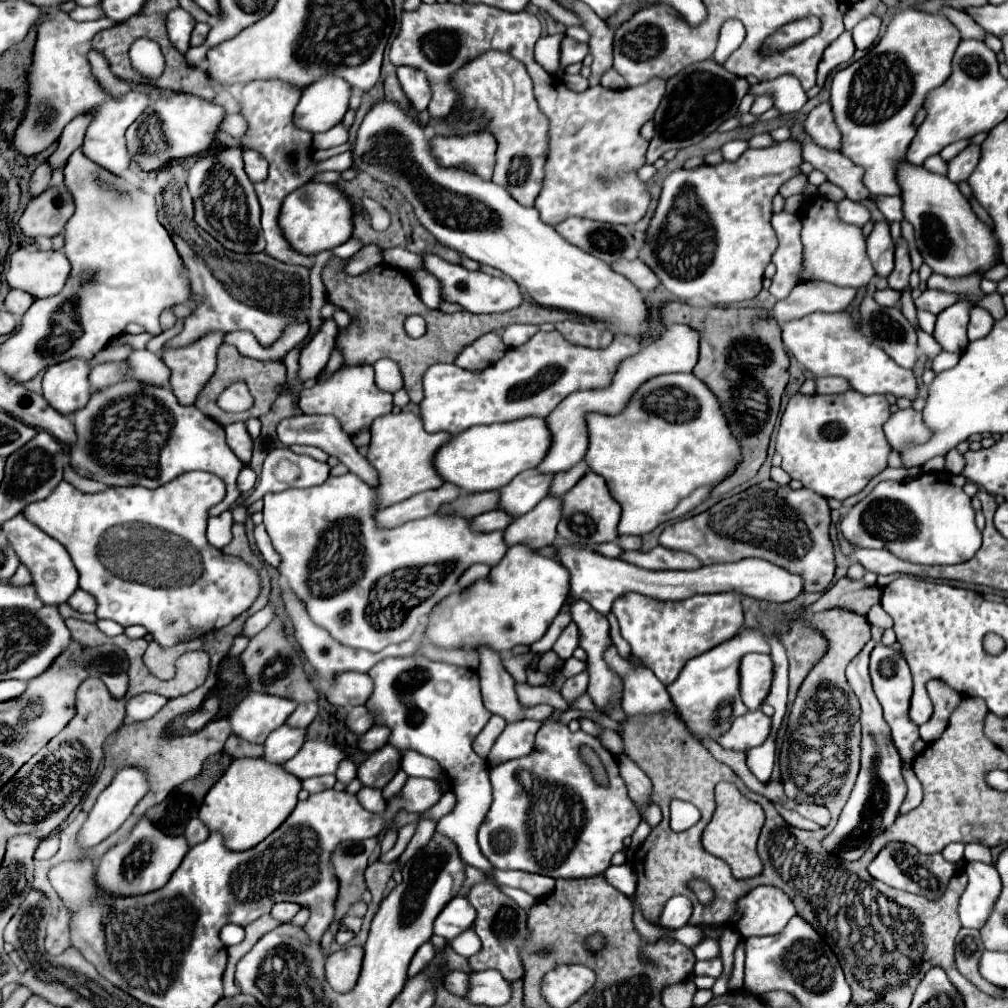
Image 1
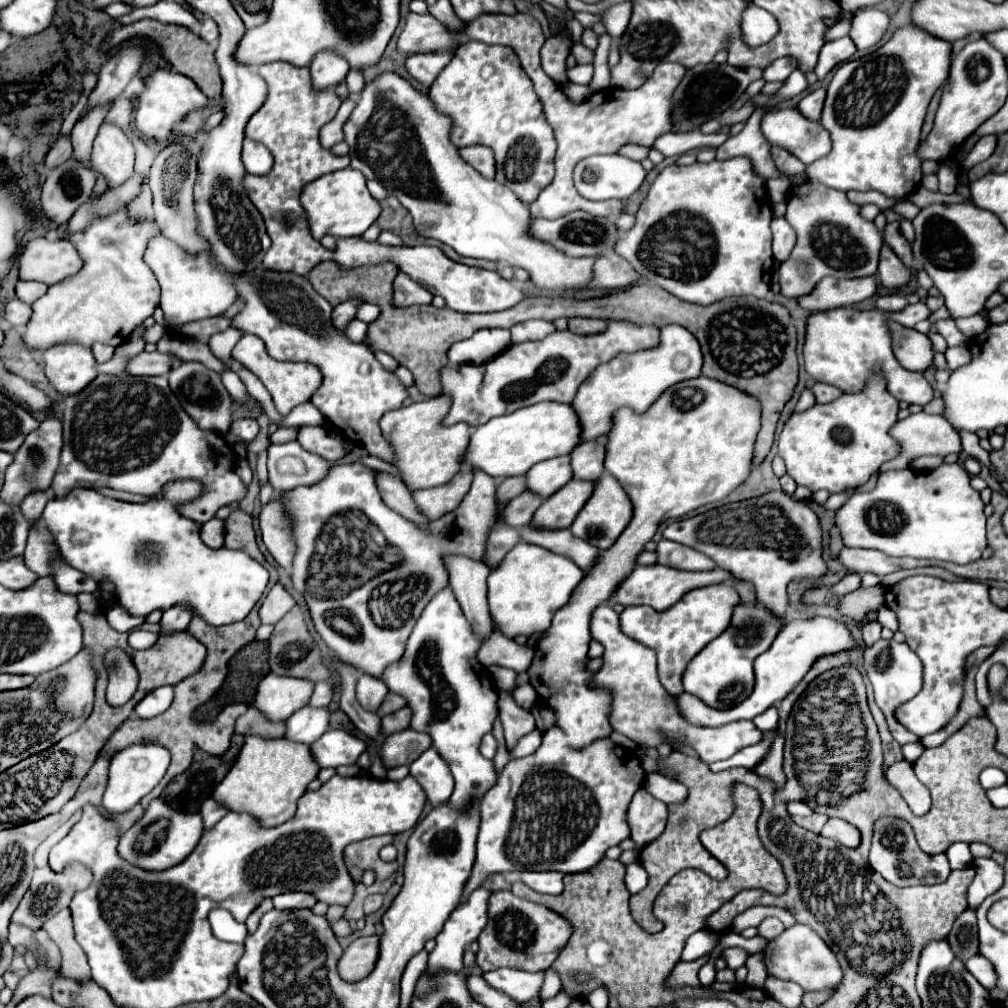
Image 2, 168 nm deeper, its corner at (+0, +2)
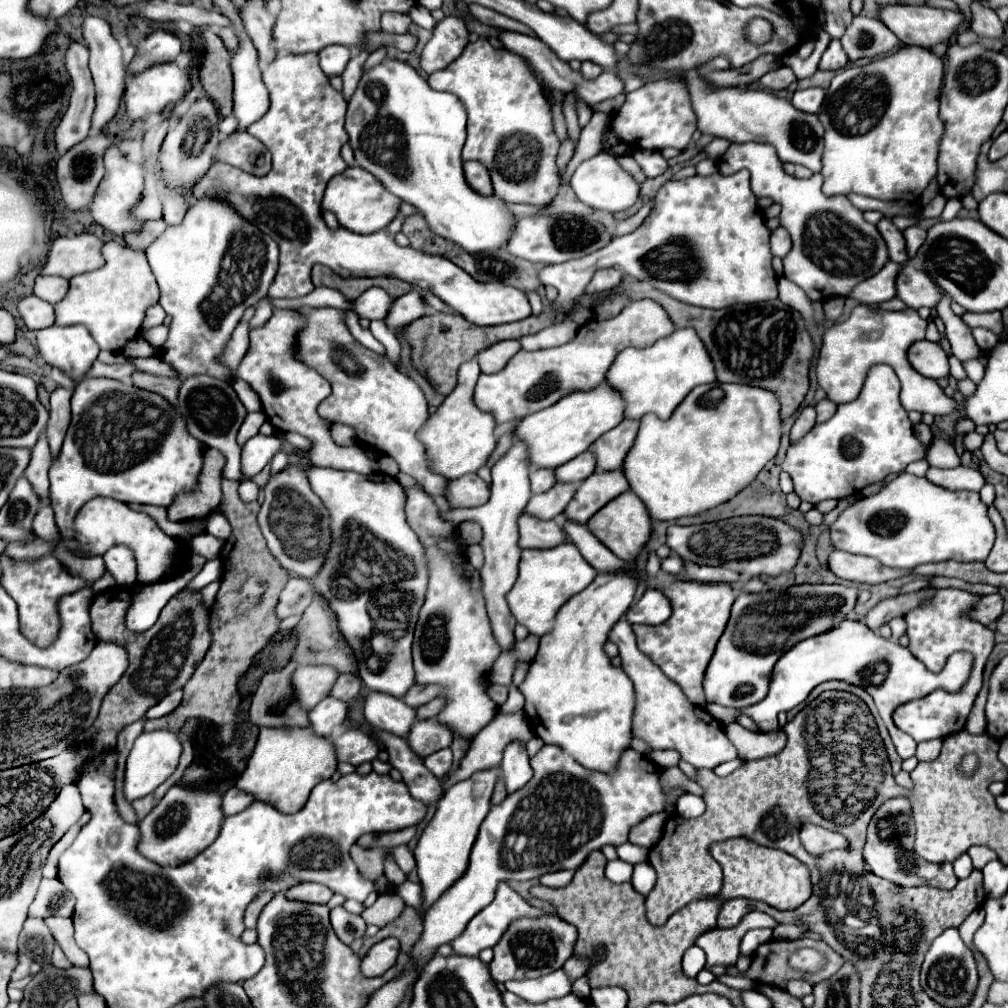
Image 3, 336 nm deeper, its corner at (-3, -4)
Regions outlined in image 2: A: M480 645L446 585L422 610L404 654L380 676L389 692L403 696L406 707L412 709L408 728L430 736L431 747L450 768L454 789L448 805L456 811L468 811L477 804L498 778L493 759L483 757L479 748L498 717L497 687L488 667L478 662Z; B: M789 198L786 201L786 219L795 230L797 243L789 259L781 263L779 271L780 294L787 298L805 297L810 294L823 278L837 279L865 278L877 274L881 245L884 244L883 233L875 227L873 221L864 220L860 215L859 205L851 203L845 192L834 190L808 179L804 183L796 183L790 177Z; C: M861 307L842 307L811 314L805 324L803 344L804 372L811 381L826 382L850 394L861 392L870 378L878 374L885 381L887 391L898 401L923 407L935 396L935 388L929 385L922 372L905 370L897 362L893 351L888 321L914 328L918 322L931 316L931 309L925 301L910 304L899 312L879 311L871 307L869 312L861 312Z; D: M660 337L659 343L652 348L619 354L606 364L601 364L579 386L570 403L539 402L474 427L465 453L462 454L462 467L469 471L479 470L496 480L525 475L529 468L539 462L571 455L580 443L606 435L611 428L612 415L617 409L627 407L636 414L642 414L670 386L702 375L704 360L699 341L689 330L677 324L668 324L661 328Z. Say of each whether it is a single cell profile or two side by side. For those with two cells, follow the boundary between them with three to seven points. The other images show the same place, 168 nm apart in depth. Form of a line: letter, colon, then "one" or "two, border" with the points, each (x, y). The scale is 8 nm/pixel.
A: one
B: one
C: one
D: two, border (570, 403), (578, 420), (580, 442)

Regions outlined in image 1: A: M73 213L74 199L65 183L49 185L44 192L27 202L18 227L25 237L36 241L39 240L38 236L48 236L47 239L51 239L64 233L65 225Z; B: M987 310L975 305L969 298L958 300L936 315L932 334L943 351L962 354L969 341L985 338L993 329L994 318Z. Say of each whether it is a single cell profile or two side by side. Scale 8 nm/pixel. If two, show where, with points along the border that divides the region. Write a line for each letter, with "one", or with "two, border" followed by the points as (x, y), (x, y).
A: one
B: two, border (975, 305), (968, 313), (969, 319), (966, 335), (969, 340)

